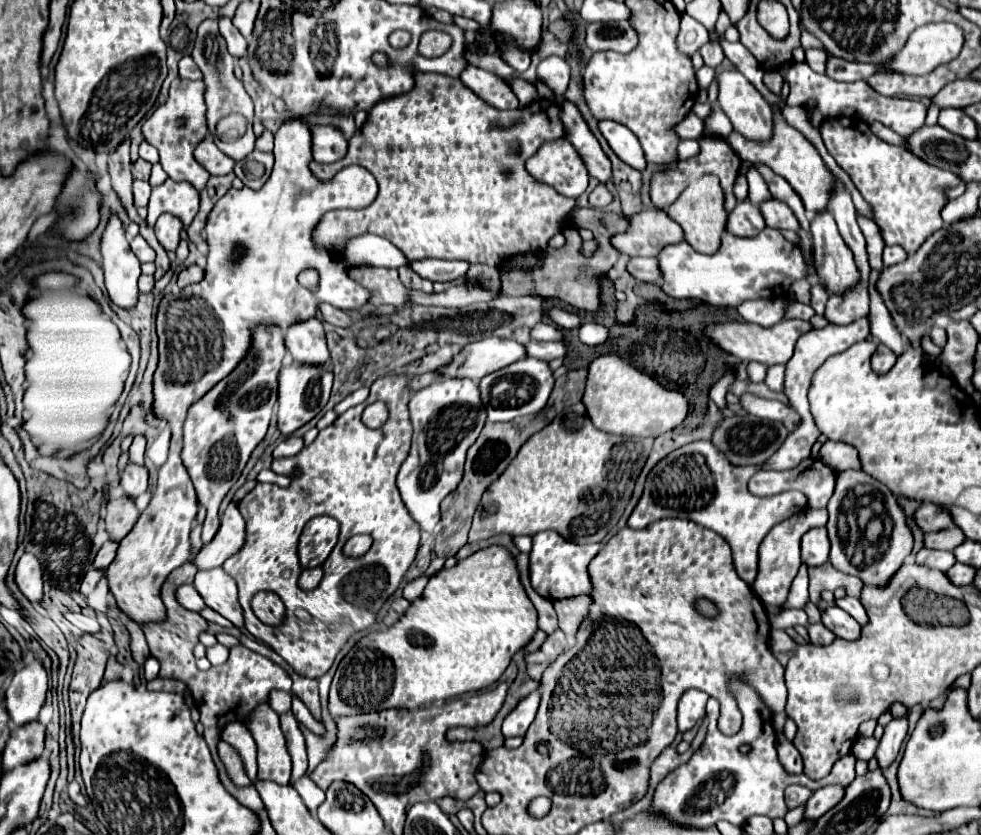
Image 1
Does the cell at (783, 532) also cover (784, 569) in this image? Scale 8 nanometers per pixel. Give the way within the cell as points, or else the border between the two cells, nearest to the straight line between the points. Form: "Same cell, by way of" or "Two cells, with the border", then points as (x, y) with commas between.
Same cell, by way of (783, 563)

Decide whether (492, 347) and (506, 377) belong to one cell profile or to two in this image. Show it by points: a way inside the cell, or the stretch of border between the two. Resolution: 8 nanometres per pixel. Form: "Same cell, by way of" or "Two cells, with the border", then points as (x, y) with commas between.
Two cells, with the border (478, 383), (487, 374), (492, 374), (495, 370), (500, 370), (513, 362), (520, 361), (526, 355)

